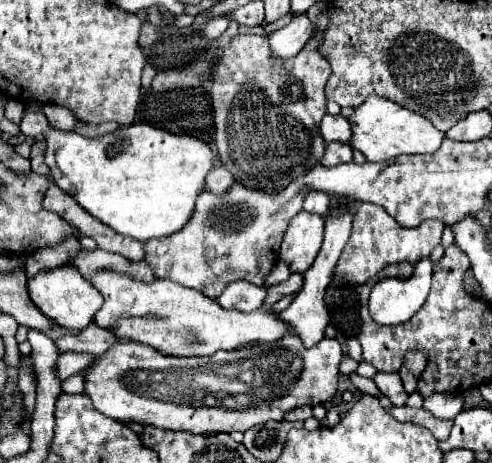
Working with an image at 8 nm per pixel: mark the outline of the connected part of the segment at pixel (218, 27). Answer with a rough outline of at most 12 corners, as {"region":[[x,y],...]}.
{"region":[[212,18],[200,30],[206,40],[218,38],[232,18]]}

